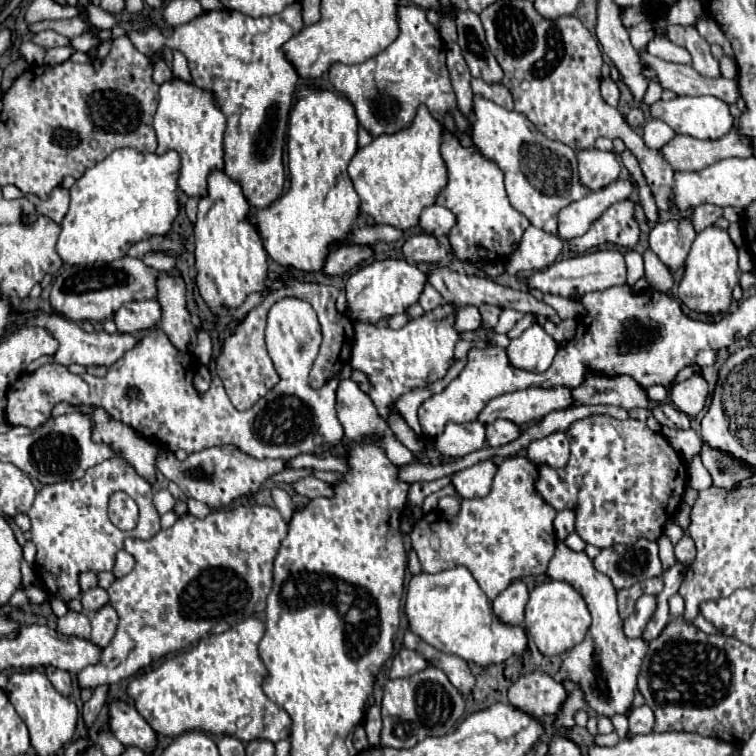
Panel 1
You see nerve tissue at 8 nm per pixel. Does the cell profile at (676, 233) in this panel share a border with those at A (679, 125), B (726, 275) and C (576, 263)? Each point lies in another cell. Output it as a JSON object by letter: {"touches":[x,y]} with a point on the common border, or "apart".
{"A":"apart","B":{"touches":[689,249]},"C":"apart"}

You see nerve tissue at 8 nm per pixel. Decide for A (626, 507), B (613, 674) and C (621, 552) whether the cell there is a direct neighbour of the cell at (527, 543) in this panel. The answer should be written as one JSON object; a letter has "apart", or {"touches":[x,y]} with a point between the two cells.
{"A":{"touches":[540,495]},"B":{"touches":[551,558]},"C":"apart"}

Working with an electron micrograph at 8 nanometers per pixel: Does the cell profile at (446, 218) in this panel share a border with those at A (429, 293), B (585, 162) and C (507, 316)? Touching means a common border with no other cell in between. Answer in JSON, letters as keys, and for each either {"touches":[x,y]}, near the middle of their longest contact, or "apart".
{"A":"apart","B":"apart","C":"apart"}

